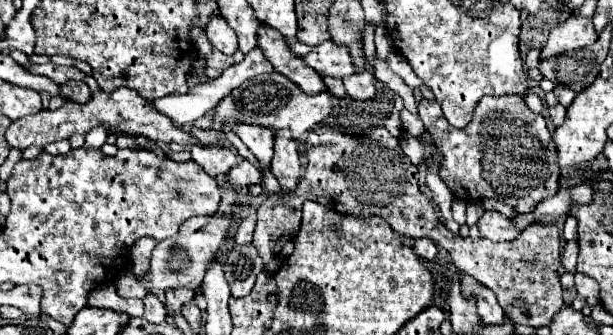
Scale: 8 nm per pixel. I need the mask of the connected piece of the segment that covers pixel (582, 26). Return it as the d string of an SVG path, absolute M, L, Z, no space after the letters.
M569 17L565 23L557 25L549 33L547 45L541 49L541 59L555 57L559 53L565 53L567 49L581 49L591 45L597 39L597 33L593 29L591 19L583 17Z

